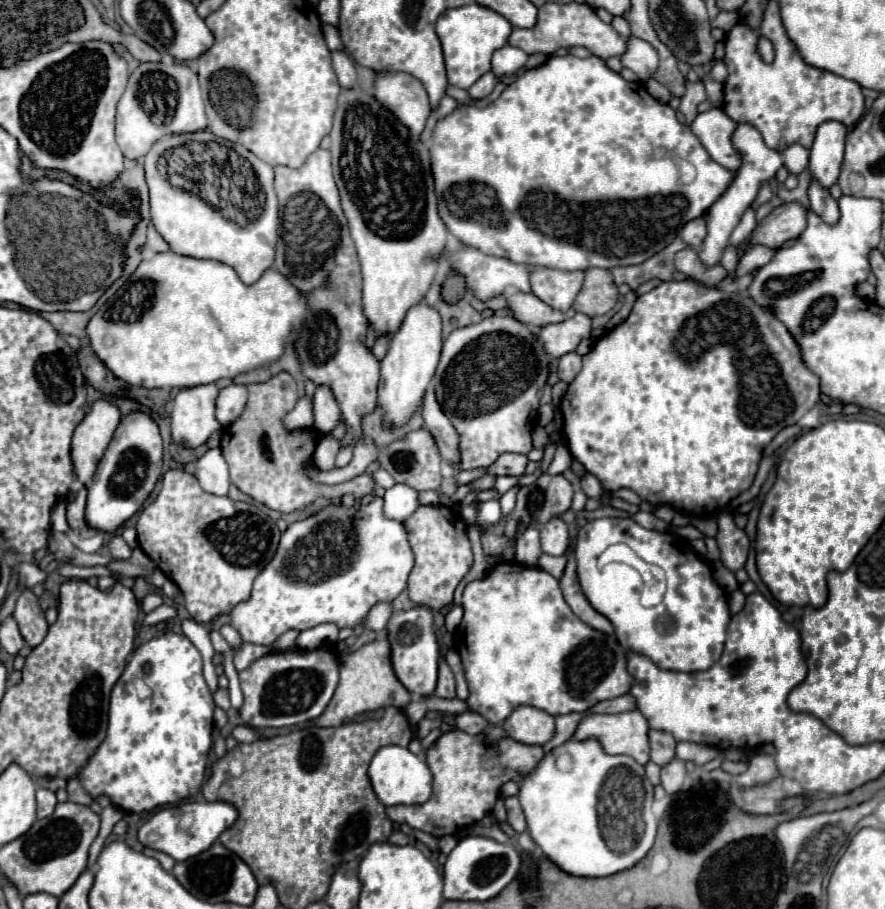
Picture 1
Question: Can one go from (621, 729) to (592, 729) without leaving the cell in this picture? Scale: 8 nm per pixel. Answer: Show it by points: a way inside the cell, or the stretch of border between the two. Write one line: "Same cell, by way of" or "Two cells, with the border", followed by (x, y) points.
Same cell, by way of (606, 729)

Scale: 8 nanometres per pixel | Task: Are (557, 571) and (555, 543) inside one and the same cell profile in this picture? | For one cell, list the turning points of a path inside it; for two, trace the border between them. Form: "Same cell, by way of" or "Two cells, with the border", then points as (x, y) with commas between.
Two cells, with the border (542, 553), (550, 554), (551, 556), (562, 556), (568, 550), (568, 548)

